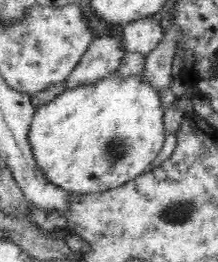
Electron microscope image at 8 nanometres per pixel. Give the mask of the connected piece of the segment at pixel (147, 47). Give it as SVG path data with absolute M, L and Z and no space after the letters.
M147 16L133 20L120 29L126 52L149 53L165 35L164 16Z

